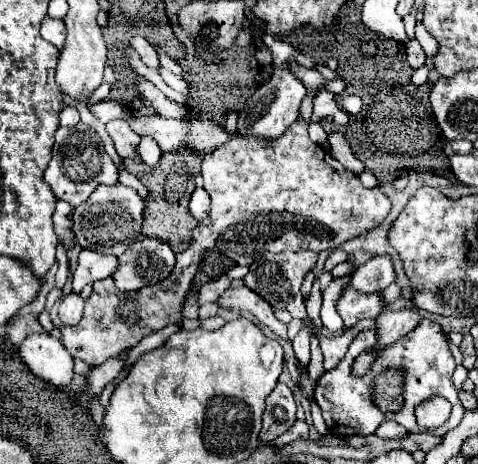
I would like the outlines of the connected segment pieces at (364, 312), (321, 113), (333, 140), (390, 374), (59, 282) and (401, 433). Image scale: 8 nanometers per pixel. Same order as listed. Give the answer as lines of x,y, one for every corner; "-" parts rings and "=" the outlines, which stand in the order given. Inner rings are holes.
346,285
342,289
342,295
336,303
336,311
342,317
342,321
346,327
356,325
360,319
376,319
382,311
384,303
380,293
358,293
356,289
352,289
350,285
=
320,91
314,97
314,113
312,113
312,121
322,121
324,117
328,117
332,113
332,107
336,105
336,95
332,91
=
330,133
328,135
328,141
332,145
332,157
336,157
336,161
340,161
346,169
350,169
356,175
364,171
362,161
352,155
350,145
348,145
348,141
346,141
346,137
342,133
=
386,371
376,379
374,401
382,411
398,411
402,407
402,377
398,371
=
58,242
57,249
56,249
56,259
58,262
58,270
55,276
55,286
57,288
63,288
65,283
68,280
69,275
69,265
68,259
66,256
66,251
60,242
=
386,421
386,423
382,423
382,425
378,427
376,435
378,435
380,439
402,439
402,437
406,437
406,429
400,427
400,425
394,423
394,421

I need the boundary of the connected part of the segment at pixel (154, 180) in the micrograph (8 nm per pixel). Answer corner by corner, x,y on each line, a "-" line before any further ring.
180,149
178,153
164,153
160,163
152,171
136,175
148,189
148,197
146,197
146,205
144,205
146,209
144,209
142,233
146,237
166,241
174,253
182,253
188,249
190,231
198,225
198,221
188,211
188,201
190,201
192,191
196,189
194,173
200,173
200,159
202,159
200,155

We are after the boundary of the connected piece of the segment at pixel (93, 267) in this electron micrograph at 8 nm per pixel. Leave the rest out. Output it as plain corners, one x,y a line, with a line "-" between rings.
82,249
78,257
78,267
72,279
72,291
80,293
86,283
94,283
111,276
114,269
116,269
116,257

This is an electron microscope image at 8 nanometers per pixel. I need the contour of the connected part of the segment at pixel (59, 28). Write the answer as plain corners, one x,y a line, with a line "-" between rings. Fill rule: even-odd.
44,17
42,25
40,25
40,33
46,41
50,41
52,45
56,45
58,49
62,49
64,45
64,37
66,37
66,29
64,29
64,21
52,19
52,17

